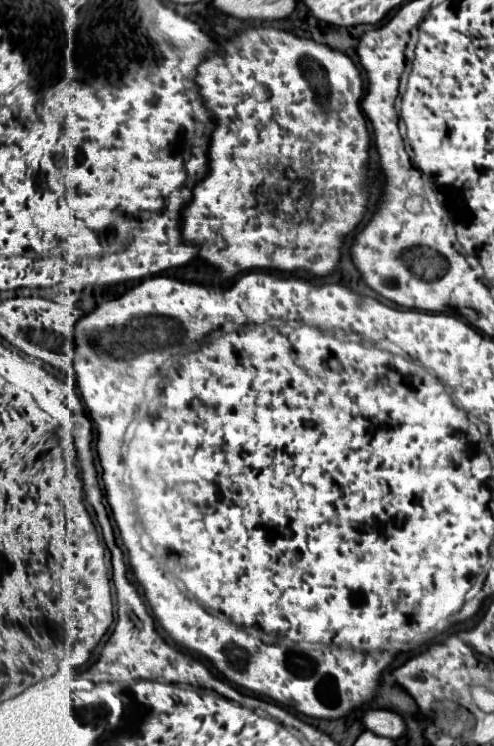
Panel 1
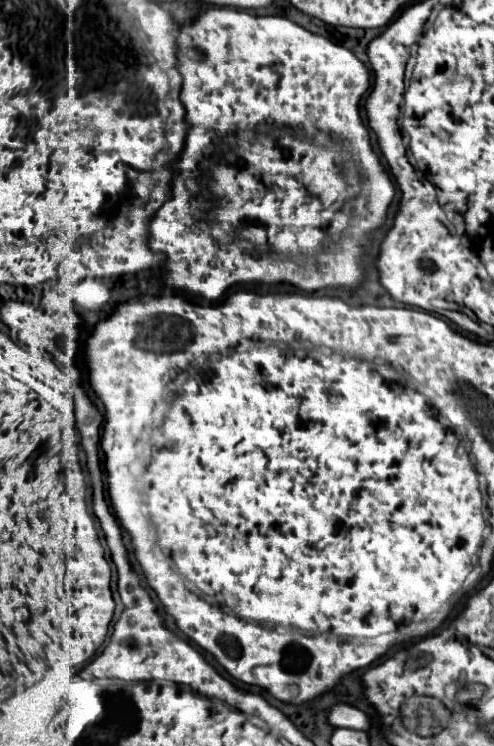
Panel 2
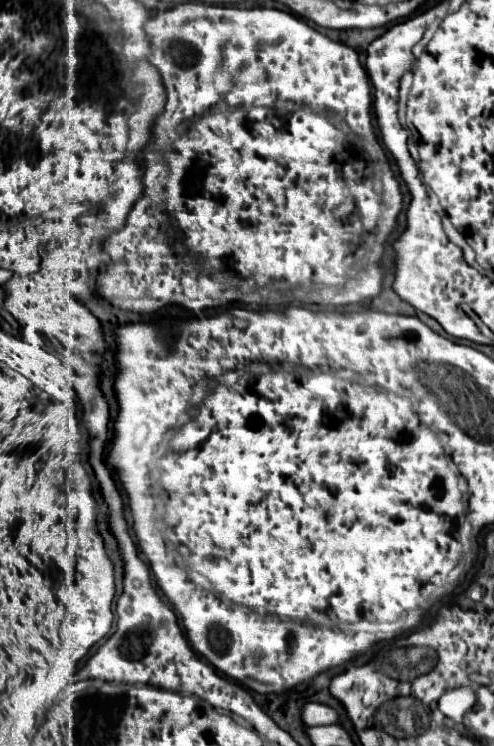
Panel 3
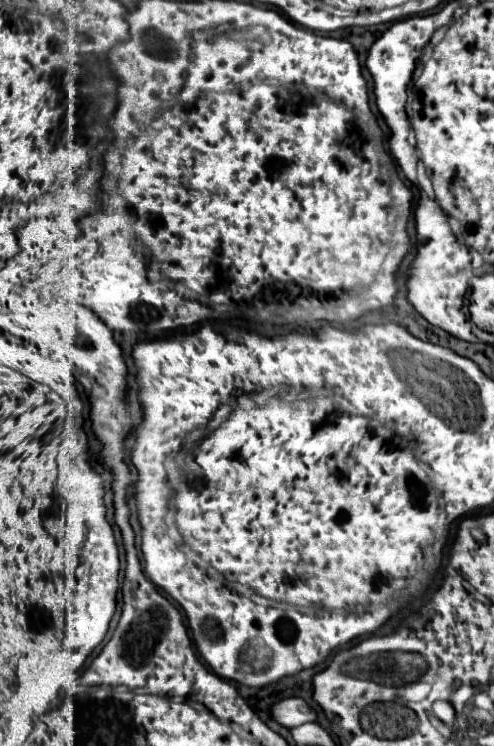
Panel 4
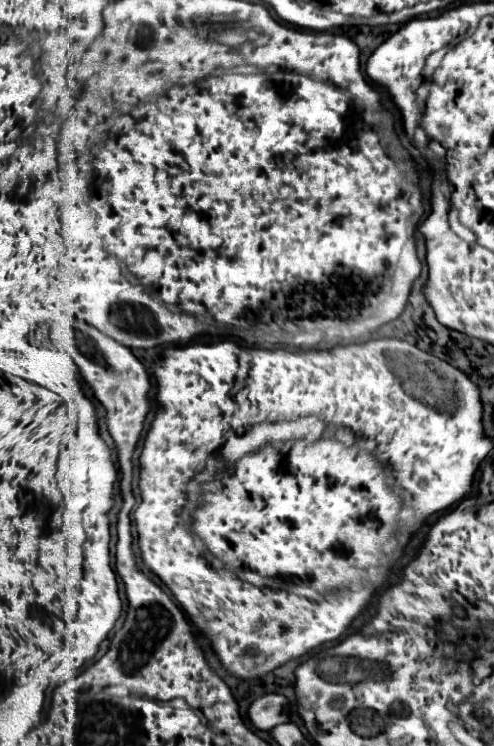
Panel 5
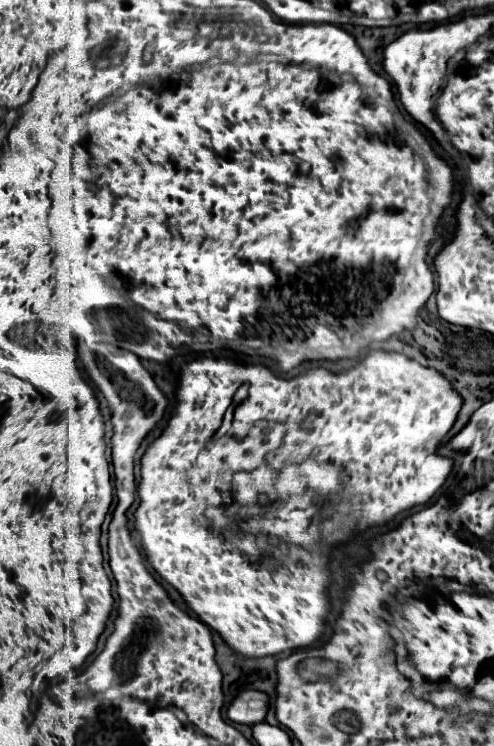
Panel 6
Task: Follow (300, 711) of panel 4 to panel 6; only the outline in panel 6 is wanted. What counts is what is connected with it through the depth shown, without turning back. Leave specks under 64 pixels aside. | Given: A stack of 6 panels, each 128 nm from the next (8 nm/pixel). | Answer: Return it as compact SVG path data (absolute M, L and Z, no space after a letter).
M244 690L230 702L226 716L232 722L252 726L256 722L264 722L266 712L268 712L268 694L258 690Z

